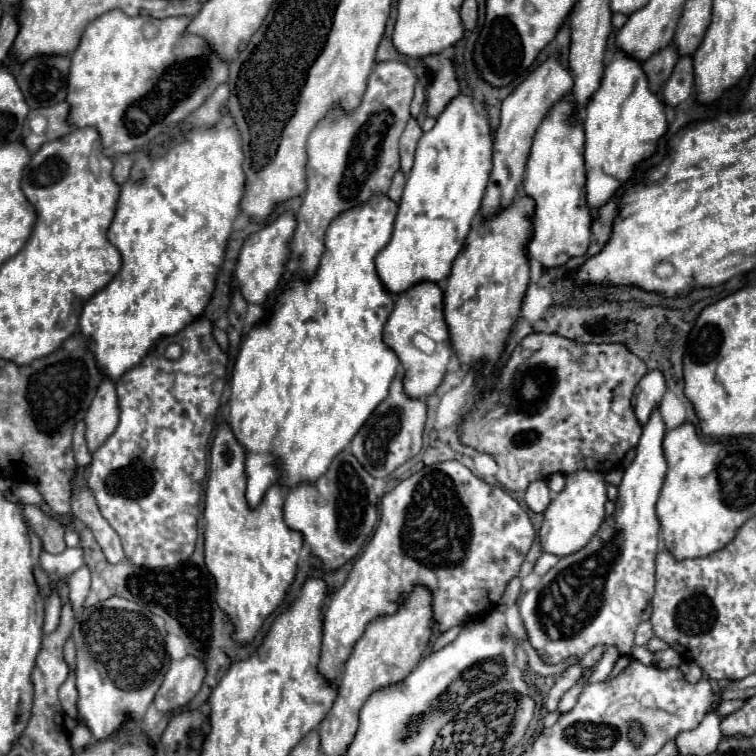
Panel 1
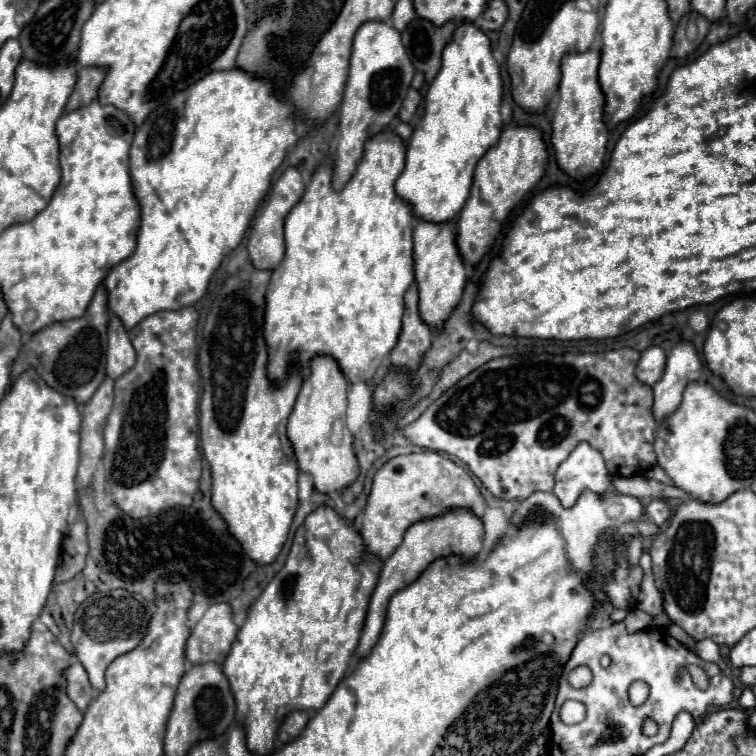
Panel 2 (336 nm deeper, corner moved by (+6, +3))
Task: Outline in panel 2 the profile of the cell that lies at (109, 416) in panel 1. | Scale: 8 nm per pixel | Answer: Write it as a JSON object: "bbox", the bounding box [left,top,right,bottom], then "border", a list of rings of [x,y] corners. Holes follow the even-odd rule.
{"bbox":[107,316,135,380],"border":[[[117,316],[109,322],[109,350],[107,350],[107,374],[117,380],[135,364],[135,348],[131,344],[129,332]]]}

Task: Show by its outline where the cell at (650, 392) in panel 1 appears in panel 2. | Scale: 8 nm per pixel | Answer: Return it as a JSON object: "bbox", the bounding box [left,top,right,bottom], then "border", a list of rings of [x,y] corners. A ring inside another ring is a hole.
{"bbox":[637,346,665,386],"border":[[[649,346],[643,354],[641,354],[641,360],[637,364],[637,378],[649,386],[653,386],[663,370],[665,370],[665,352],[659,348],[659,346]]]}

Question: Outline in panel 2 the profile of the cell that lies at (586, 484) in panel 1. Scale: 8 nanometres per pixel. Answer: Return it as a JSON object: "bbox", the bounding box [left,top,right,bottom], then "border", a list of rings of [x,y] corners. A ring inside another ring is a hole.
{"bbox":[553,442,611,508],"border":[[[579,442],[569,458],[559,466],[555,474],[553,494],[565,508],[573,506],[583,490],[603,494],[611,488],[611,472],[607,470],[601,452],[589,442]]]}

